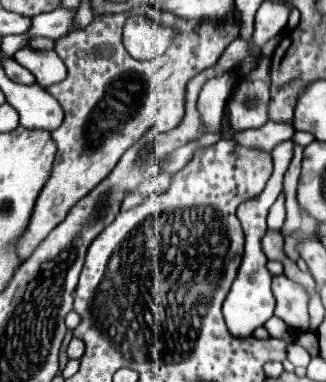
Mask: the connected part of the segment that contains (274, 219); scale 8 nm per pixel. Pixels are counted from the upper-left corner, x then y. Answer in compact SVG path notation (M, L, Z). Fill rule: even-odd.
M285 192L271 206L269 216L267 216L267 226L273 230L279 230L283 226L283 222L285 222Z

